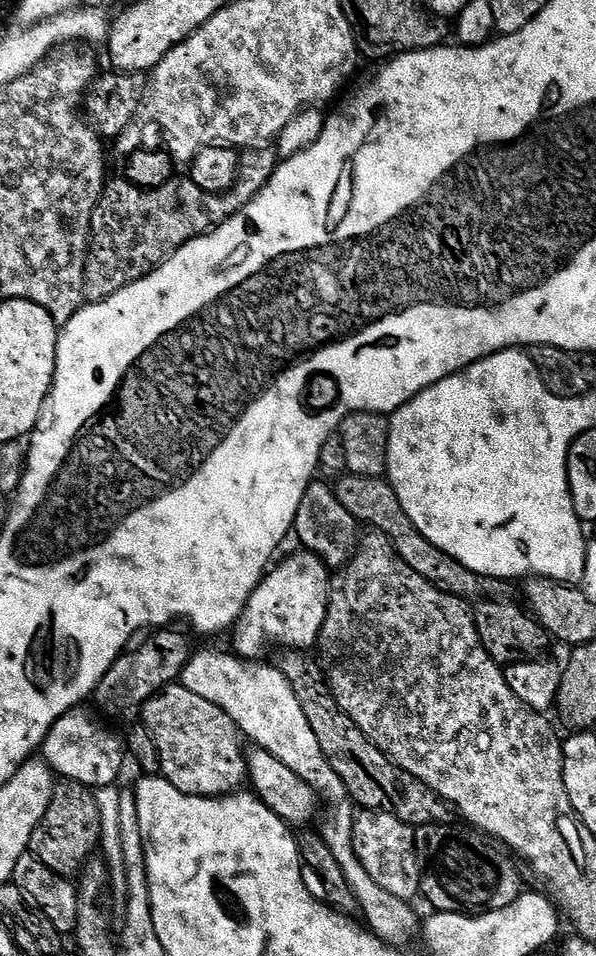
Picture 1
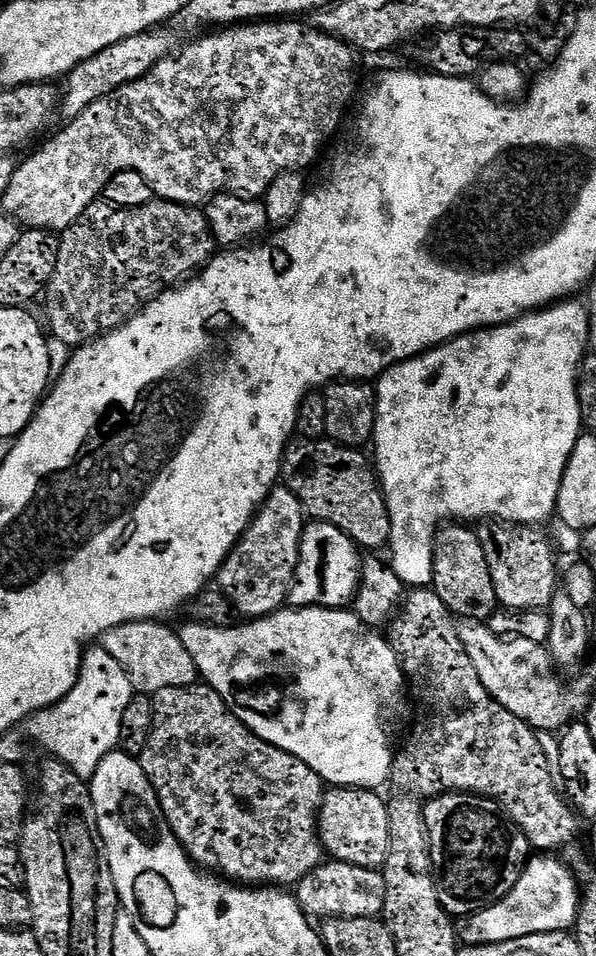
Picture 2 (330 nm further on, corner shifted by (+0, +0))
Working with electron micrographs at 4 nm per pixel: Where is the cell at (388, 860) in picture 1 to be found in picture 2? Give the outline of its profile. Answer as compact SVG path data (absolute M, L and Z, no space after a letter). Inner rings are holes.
M341 860L325 862L295 885L294 895L309 917L350 918L379 917L386 902L386 882L383 871L347 864Z

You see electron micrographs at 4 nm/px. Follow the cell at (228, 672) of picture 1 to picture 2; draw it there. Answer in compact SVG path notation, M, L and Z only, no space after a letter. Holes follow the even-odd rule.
M135 620L117 628L111 628L102 638L103 648L110 654L114 654L114 658L118 658L137 693L154 694L158 690L189 688L191 684L197 683L195 658L180 641L179 631L175 627L167 628L164 624L167 623Z

